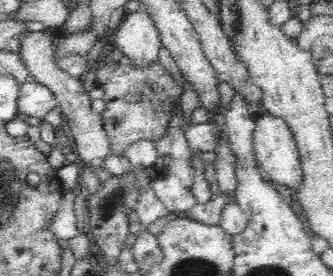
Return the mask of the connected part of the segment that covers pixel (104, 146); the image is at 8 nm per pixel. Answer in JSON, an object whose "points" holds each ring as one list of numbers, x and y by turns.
{"points":[[29,30,26,33,20,33,20,46,17,54,29,75,36,77,36,82,44,84,55,93,56,100,62,108,62,115,64,114,67,119,68,128,72,133,71,137,74,139,74,153,77,155,77,163,79,165,82,163,92,164,92,166,96,166,96,173,98,173,98,171,104,170,101,165,111,149,107,135,104,133,103,115,98,114,91,107,92,101,96,101,96,93,84,90,82,78,72,77,58,67,55,57,58,44,56,44,56,39,48,34,44,31,38,33]]}

